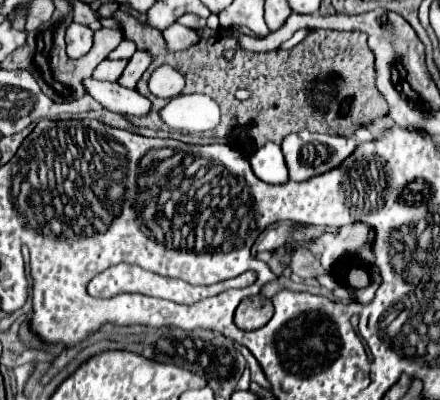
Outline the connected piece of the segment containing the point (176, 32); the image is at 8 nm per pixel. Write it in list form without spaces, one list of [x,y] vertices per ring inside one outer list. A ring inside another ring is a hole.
[[[174,23],[164,31],[164,39],[166,39],[170,51],[180,51],[180,49],[188,49],[188,47],[196,45],[202,37],[196,29],[188,29],[188,27]]]

